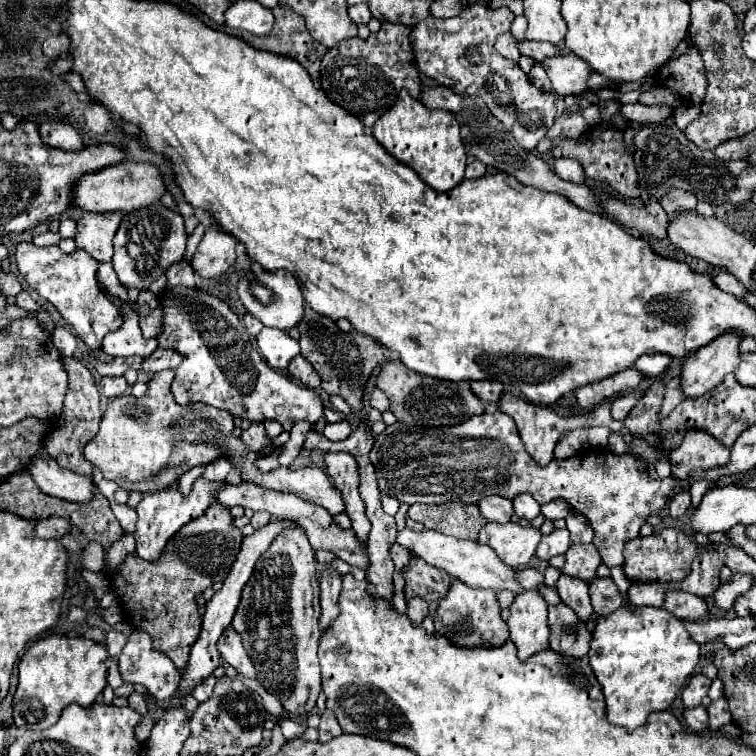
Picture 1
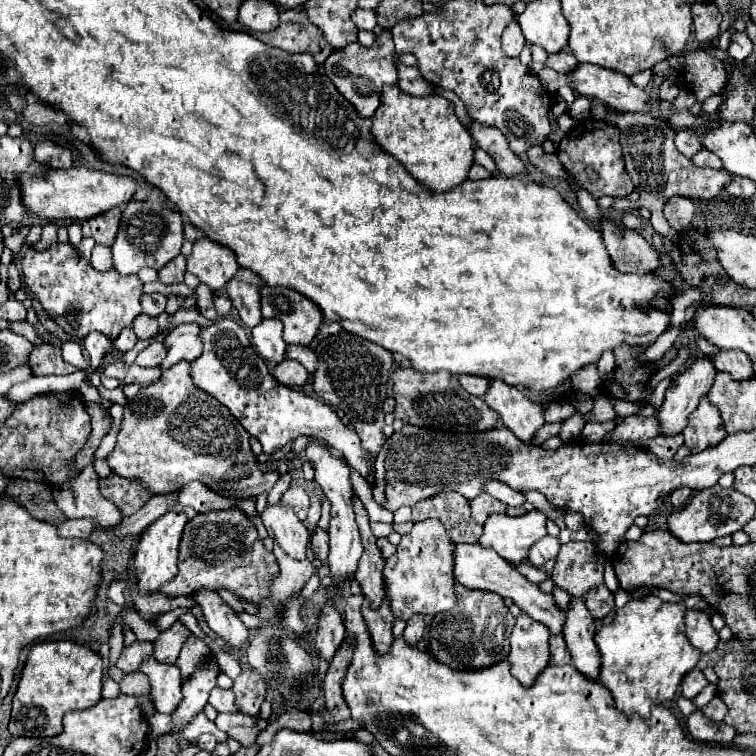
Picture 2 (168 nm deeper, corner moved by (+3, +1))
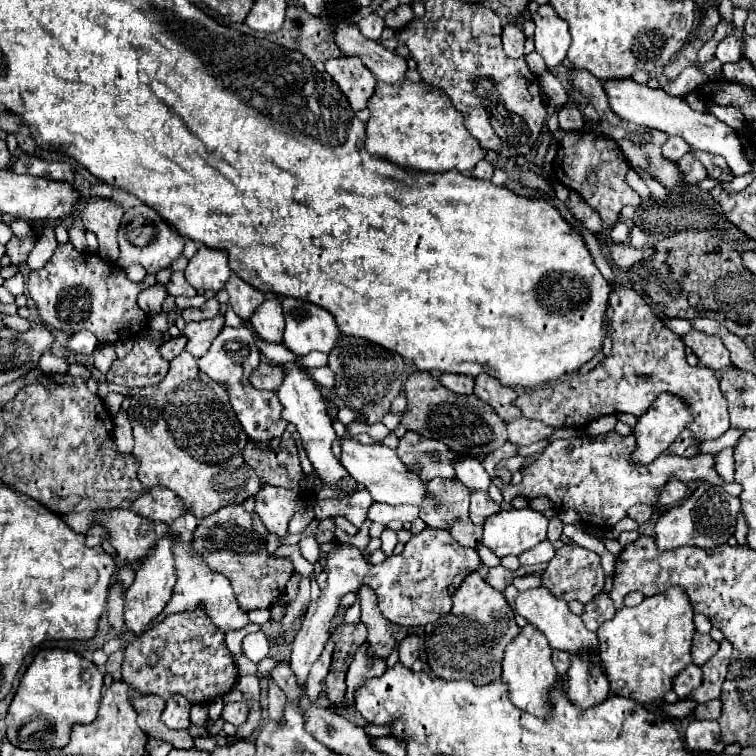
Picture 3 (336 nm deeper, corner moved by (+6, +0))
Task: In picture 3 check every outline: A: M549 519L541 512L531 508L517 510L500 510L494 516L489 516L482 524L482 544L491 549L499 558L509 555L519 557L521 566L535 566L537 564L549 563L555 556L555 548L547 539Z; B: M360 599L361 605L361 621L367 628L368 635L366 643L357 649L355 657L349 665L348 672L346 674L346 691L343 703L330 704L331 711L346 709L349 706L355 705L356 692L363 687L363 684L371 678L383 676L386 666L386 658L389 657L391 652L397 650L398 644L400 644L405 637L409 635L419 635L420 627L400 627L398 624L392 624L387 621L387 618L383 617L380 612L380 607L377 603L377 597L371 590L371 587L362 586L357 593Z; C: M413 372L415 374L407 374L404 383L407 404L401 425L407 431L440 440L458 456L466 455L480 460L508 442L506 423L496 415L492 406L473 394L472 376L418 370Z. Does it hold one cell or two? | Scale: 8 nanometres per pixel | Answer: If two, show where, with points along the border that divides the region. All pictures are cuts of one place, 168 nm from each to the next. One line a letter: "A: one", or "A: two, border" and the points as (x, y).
A: two, border (546, 539), (543, 539), (517, 556)
B: two, border (367, 642), (367, 653), (370, 656), (385, 659)
C: two, border (436, 374), (435, 377), (444, 387), (456, 393), (472, 394)

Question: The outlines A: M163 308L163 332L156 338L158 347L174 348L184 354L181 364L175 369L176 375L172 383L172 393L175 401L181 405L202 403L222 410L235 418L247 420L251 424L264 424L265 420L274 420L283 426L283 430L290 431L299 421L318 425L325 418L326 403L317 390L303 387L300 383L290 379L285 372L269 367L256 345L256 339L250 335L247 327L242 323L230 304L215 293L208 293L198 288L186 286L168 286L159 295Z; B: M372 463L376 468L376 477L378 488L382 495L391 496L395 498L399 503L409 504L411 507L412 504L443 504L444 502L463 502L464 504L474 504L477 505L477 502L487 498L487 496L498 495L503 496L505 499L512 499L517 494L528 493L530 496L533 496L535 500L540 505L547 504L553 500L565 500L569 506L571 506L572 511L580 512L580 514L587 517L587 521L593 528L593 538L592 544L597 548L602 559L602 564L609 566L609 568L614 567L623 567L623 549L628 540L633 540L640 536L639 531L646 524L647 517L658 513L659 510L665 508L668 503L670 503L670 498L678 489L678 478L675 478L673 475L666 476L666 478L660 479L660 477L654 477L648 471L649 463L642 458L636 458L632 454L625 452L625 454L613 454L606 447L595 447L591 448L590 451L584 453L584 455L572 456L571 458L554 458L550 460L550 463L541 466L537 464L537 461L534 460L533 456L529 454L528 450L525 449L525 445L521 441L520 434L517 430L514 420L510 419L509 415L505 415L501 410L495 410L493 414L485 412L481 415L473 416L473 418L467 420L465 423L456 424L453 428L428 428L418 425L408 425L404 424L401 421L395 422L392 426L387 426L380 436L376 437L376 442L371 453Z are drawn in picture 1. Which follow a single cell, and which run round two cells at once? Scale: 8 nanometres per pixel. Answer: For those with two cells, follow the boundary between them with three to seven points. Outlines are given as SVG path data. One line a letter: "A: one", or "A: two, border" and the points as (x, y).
A: one
B: one

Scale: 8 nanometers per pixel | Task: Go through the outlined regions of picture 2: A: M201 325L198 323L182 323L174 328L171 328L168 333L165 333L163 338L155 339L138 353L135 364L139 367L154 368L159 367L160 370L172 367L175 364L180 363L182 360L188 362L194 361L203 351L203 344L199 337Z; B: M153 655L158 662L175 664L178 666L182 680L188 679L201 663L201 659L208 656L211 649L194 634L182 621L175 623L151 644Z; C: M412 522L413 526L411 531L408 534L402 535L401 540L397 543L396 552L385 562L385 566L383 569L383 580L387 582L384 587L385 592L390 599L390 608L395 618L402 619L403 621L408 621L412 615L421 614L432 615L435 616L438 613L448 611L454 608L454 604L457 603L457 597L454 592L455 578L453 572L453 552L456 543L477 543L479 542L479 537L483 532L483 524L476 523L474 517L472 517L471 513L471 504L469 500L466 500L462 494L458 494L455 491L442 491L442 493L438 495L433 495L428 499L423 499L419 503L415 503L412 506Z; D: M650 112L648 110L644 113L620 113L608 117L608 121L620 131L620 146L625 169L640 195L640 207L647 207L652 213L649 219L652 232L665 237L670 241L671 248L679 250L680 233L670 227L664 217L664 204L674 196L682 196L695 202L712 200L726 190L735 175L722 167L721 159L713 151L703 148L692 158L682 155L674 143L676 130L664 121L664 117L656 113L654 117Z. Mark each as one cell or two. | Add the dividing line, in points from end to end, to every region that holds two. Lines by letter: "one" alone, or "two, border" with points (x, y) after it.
A: two, border (163, 338), (165, 356), (159, 366)
B: two, border (191, 634), (181, 646), (175, 664)
C: two, border (413, 523), (425, 518), (435, 518), (444, 527), (445, 533), (454, 544)
D: two, border (691, 158), (690, 160), (698, 166), (709, 166), (715, 169), (722, 167)

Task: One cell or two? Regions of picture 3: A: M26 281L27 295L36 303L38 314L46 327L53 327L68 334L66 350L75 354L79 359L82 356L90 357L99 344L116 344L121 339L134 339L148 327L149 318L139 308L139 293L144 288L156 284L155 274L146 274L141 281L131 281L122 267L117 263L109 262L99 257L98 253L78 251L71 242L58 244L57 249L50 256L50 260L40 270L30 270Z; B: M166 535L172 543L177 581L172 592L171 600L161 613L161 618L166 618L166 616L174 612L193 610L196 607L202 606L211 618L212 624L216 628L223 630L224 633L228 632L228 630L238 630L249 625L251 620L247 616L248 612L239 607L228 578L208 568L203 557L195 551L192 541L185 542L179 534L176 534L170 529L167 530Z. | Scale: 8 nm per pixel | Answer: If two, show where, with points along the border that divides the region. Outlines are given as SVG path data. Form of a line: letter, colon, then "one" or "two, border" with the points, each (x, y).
A: two, border (69, 335), (79, 330), (87, 329), (96, 337), (99, 343)
B: one

